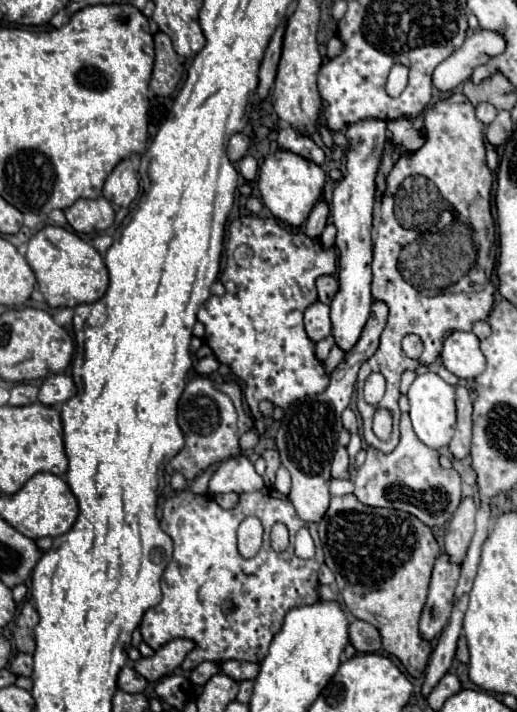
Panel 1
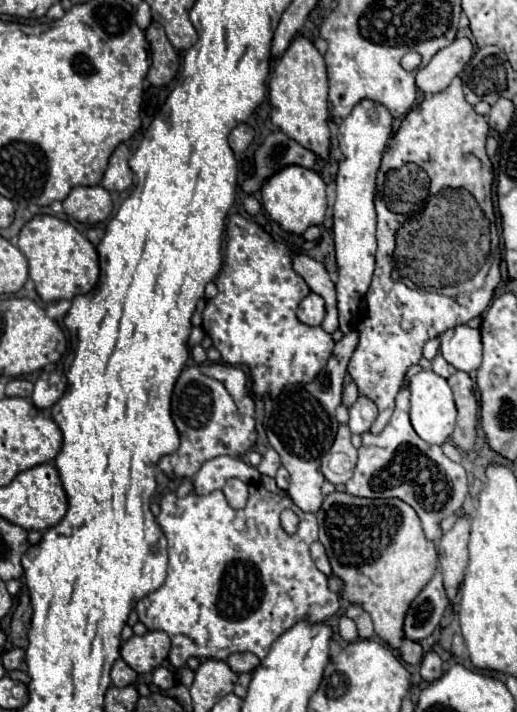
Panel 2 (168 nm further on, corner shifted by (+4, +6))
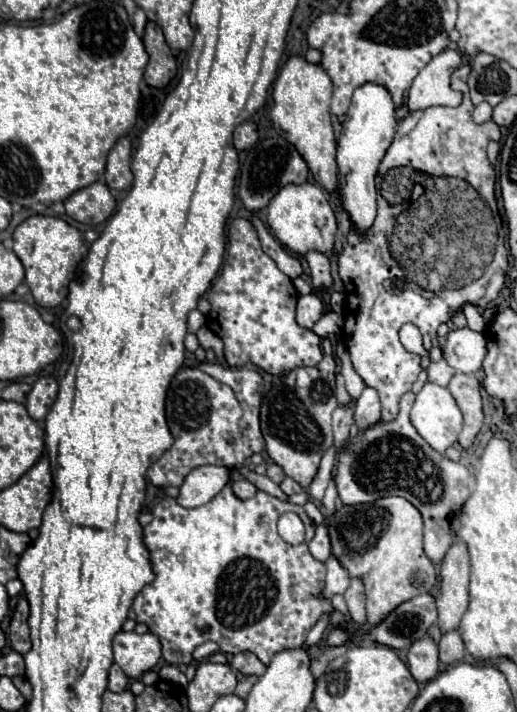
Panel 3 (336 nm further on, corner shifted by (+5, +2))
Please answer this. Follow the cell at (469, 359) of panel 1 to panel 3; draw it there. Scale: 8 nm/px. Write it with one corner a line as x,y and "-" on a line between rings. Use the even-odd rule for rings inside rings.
468,327
452,329
444,341
444,359
460,373
476,373
486,357
486,337

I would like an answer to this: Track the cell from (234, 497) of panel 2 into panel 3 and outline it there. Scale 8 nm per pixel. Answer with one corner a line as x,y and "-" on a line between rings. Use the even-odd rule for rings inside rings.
238,479
238,481
232,483
232,487
234,487
236,497
240,497
240,499
250,499
258,493
258,489
248,479

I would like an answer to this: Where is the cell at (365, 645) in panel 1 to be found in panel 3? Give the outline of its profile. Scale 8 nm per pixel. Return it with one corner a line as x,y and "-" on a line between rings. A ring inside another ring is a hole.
352,579
350,587
344,593
344,599
348,603
348,611
350,611
352,621
358,625
366,623
366,609
364,609
366,597
364,597
364,585
360,579

